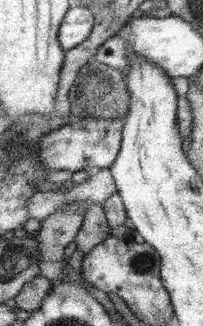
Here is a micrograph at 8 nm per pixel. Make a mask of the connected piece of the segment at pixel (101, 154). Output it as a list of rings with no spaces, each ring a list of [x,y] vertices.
[[[73,118],[62,128],[46,133],[39,142],[37,158],[45,170],[78,170],[97,171],[109,169],[116,160],[120,145],[121,132],[124,126],[119,118]]]

